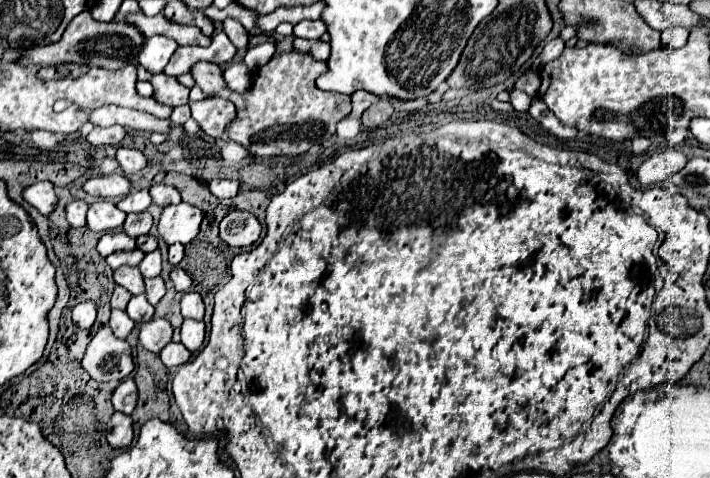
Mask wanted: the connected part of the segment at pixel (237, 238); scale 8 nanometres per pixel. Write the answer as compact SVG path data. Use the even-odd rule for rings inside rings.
M234 210L226 214L226 218L220 222L220 238L230 248L246 248L252 246L260 238L260 222L254 214Z

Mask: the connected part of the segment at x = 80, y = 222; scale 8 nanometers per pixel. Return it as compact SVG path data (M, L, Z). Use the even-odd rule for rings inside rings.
M72 200L70 204L66 204L66 220L72 228L82 228L86 226L84 222L84 214L88 210L88 204L84 200Z

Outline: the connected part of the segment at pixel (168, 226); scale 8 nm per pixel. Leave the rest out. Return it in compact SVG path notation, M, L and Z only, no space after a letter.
M180 202L176 206L168 206L162 210L158 232L166 244L176 244L176 242L188 244L198 236L200 222L202 222L200 210Z

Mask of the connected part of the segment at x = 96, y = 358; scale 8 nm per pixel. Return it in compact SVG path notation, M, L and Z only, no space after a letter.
M104 326L88 344L86 354L82 358L82 368L96 382L120 382L134 370L130 344L126 340L116 338L112 330Z

